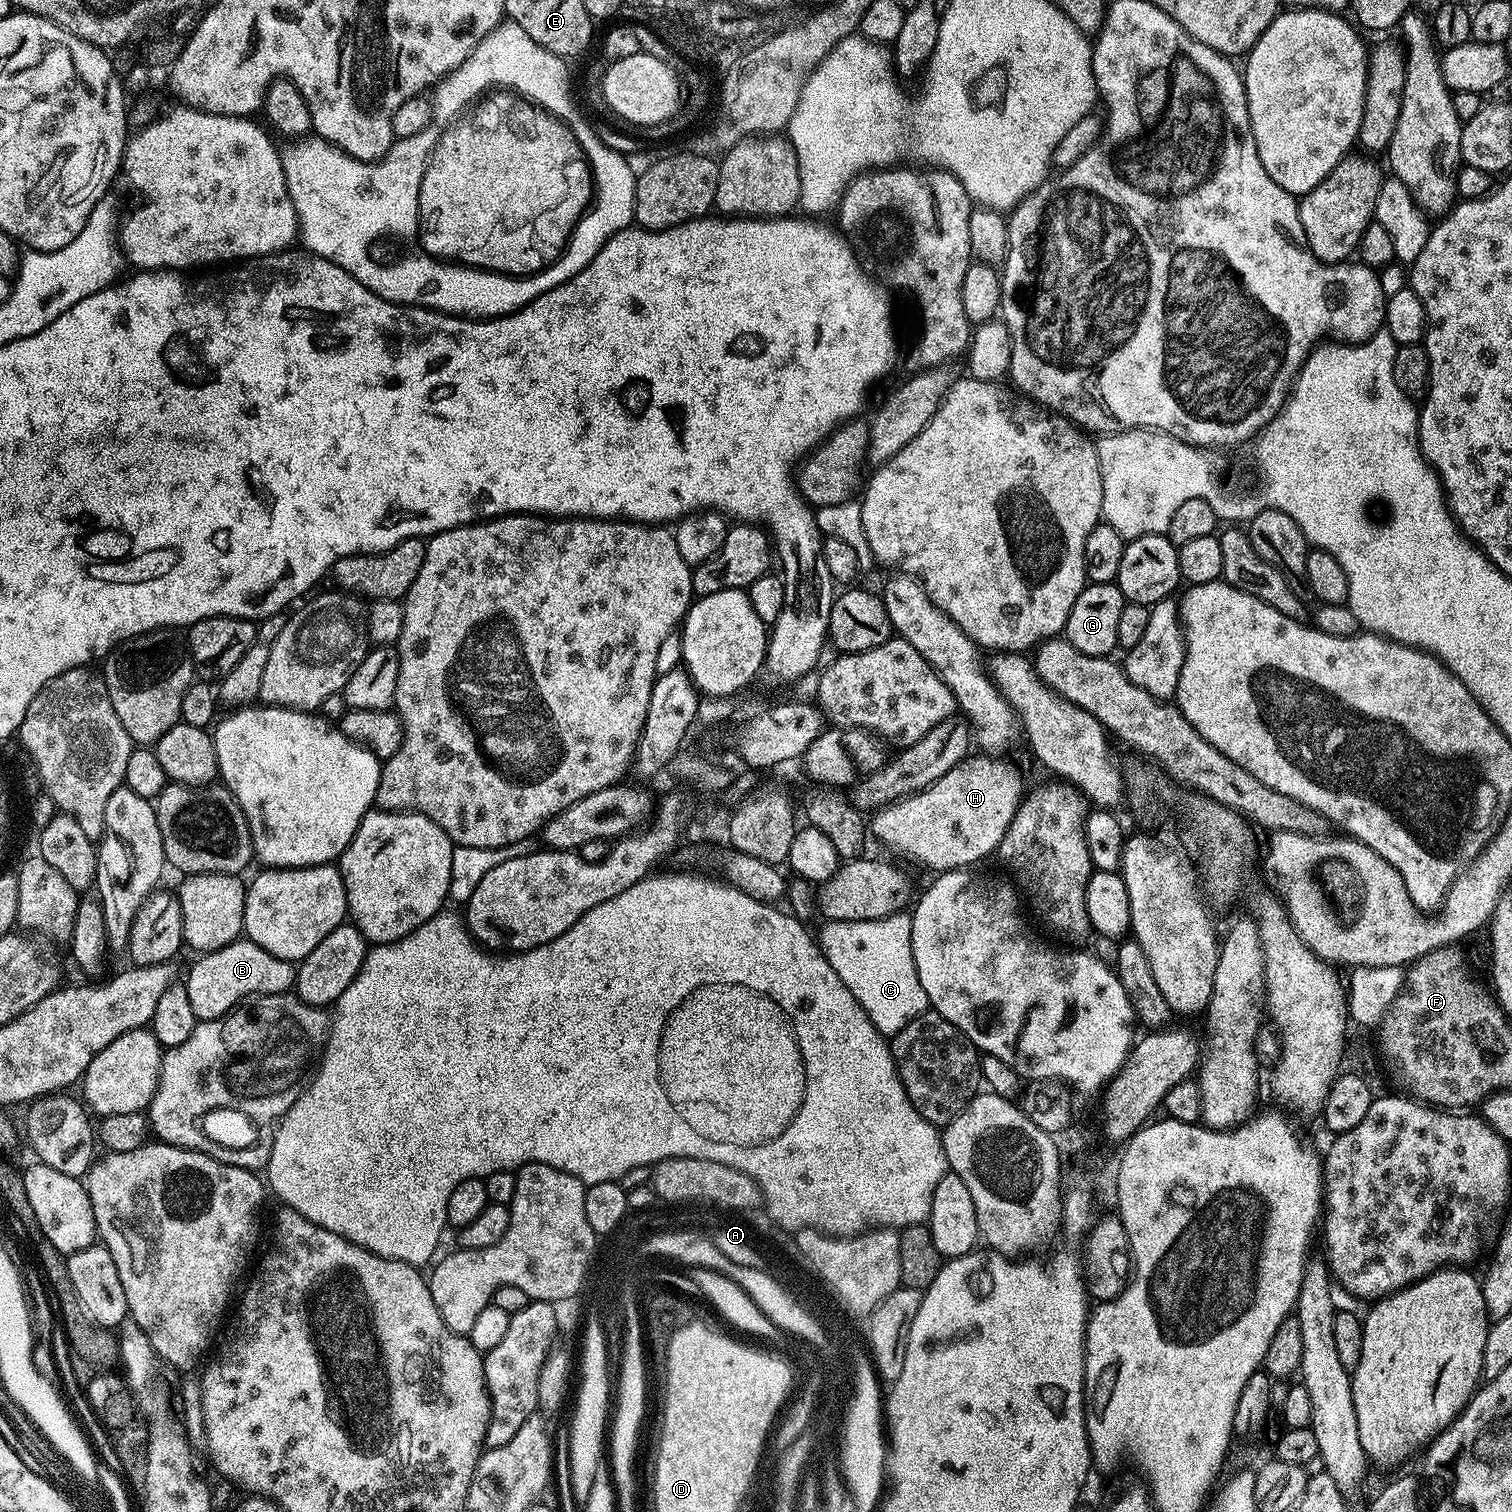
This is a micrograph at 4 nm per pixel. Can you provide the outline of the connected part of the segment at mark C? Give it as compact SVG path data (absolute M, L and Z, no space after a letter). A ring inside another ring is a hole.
M907 911L895 912L892 916L877 920L829 920L821 923L818 943L820 952L830 962L834 974L842 978L846 990L854 994L854 998L866 1010L870 1022L886 1038L900 1032L914 1018L929 1011L930 1005L926 998L926 990L922 990L922 982L918 982L918 970L914 966L914 954L910 942L912 918Z

